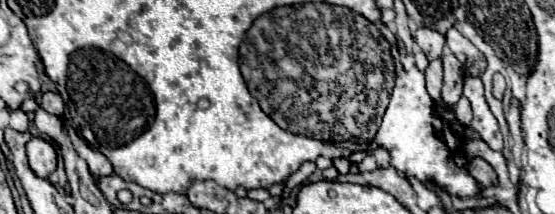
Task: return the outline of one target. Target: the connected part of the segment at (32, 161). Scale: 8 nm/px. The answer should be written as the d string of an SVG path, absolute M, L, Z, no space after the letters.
M33 137L27 143L27 157L29 157L29 165L37 177L45 179L55 171L57 153L49 141L45 141L41 137Z

